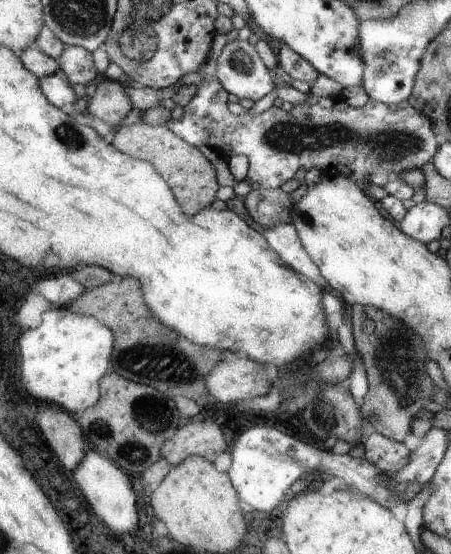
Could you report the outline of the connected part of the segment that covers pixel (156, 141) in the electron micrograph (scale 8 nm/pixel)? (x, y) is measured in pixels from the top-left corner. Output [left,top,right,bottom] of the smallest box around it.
[113,122,219,216]

